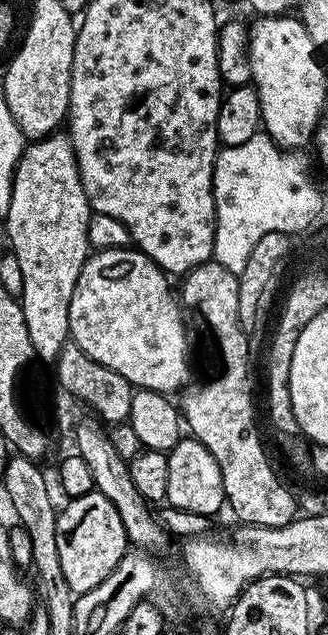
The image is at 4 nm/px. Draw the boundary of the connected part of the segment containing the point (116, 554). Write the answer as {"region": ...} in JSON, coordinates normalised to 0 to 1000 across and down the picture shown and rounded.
{"region":[[[299,773],[259,778],[232,787],[207,786],[204,795],[177,802],[168,814],[168,833],[174,835],[174,872],[186,879],[186,899],[198,904],[198,917],[210,917],[216,928],[232,935],[250,935],[284,929],[284,923],[308,923],[320,910],[369,885],[369,879],[387,874],[393,855],[381,835],[372,827],[369,811],[357,809],[357,802],[332,784]]]}

